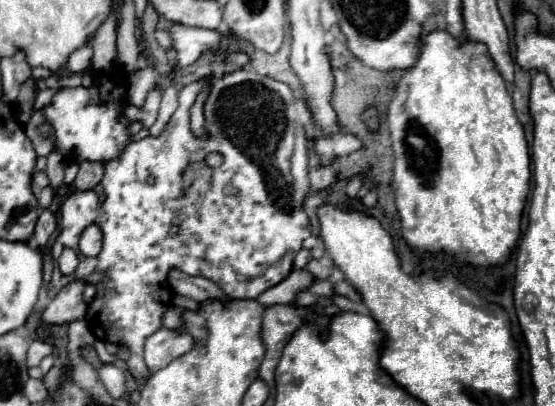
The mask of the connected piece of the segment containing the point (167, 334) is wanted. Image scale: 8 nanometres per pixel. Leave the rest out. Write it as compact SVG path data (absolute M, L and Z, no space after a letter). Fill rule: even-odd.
M160 328L146 340L146 364L152 372L168 366L178 356L190 352L196 346L196 340L188 332Z

